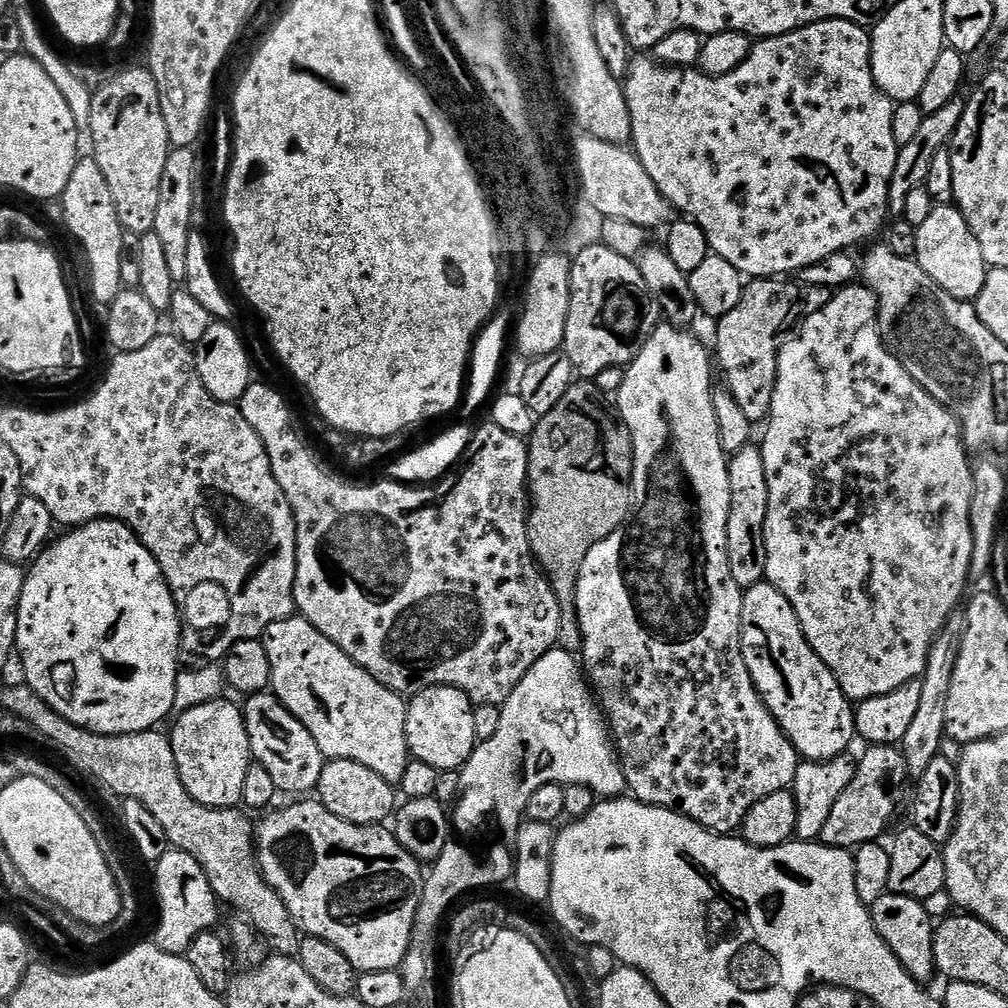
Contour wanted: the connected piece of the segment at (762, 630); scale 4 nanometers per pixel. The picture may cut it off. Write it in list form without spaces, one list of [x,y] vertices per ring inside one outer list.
[[[767,582],[744,589],[740,641],[754,686],[760,692],[760,697],[764,699],[764,705],[768,707],[770,714],[788,735],[788,740],[795,746],[797,753],[804,760],[815,761],[833,760],[845,755],[852,740],[857,739],[853,701],[844,693],[842,686],[836,681],[836,675],[828,669],[826,662],[822,662],[822,658],[818,658],[818,654],[810,646],[798,622],[798,614],[794,614],[794,606],[790,606],[782,590]]]

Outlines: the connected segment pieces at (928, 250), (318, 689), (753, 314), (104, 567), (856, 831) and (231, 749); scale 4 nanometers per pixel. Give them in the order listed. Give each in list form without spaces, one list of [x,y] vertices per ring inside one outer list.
[[[955,206],[933,207],[930,218],[926,218],[926,222],[922,222],[922,226],[916,230],[914,259],[922,266],[922,270],[926,270],[926,274],[930,274],[930,278],[934,278],[934,282],[938,282],[938,286],[942,286],[942,290],[946,290],[946,294],[969,302],[975,302],[978,294],[982,294],[982,286],[987,280],[989,266],[982,258],[982,246],[978,246],[978,238],[974,238],[959,208]]]
[[[293,614],[287,620],[279,620],[269,626],[264,632],[262,643],[266,654],[270,658],[270,670],[272,671],[271,691],[286,706],[286,710],[290,710],[302,722],[302,726],[306,726],[306,730],[310,730],[310,734],[314,738],[314,742],[318,742],[318,750],[322,750],[322,754],[328,760],[353,760],[362,766],[370,766],[370,770],[374,770],[374,774],[382,774],[382,778],[386,778],[393,786],[399,785],[402,774],[406,774],[406,766],[410,759],[408,743],[406,742],[406,714],[408,706],[405,697],[399,692],[391,692],[386,686],[382,686],[373,678],[366,670],[362,670],[362,666],[358,666],[346,653],[338,646],[334,646],[334,642],[330,642],[330,638],[326,638],[326,634],[322,634],[315,626],[304,619],[299,614]]]
[[[756,278],[751,281],[744,289],[744,297],[742,302],[738,302],[738,306],[734,306],[734,310],[730,310],[730,314],[719,317],[718,323],[720,324],[716,328],[716,352],[714,348],[715,357],[718,359],[718,368],[724,371],[724,380],[726,383],[726,391],[730,393],[734,400],[738,402],[746,414],[747,418],[753,422],[767,421],[772,410],[772,399],[774,398],[774,388],[776,386],[776,379],[778,378],[778,360],[780,358],[780,346],[784,343],[786,337],[799,325],[800,321],[806,319],[810,314],[814,314],[818,310],[822,310],[822,306],[826,306],[826,302],[830,302],[834,295],[833,289],[823,288],[822,286],[806,285],[801,282],[797,282],[792,278]]]
[[[95,520],[73,528],[60,541],[44,549],[27,569],[25,588],[21,596],[21,604],[17,614],[17,636],[15,651],[21,656],[20,664],[24,667],[23,679],[29,688],[33,688],[44,701],[62,718],[74,722],[78,726],[88,728],[103,736],[121,736],[135,732],[153,731],[160,723],[173,715],[175,706],[175,684],[182,671],[180,652],[182,653],[182,621],[180,604],[172,597],[170,586],[150,550],[142,546],[135,532],[121,520]]]
[[[877,744],[867,750],[869,752],[856,764],[856,776],[850,782],[850,786],[846,786],[842,798],[838,798],[838,802],[834,802],[834,810],[830,810],[830,818],[826,818],[826,826],[822,826],[819,843],[829,844],[832,848],[855,850],[862,844],[879,841],[880,835],[884,832],[884,827],[895,818],[896,811],[904,803],[904,807],[909,803],[910,784],[908,788],[908,780],[911,781],[913,775],[903,751],[891,744]]]
[[[219,698],[179,713],[175,720],[170,739],[182,786],[208,808],[236,808],[242,801],[246,772],[254,763],[242,708]]]

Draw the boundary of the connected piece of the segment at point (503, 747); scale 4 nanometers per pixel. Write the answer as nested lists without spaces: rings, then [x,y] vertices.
[[[553,650],[545,654],[545,656],[534,665],[526,674],[526,678],[522,678],[522,682],[518,682],[518,686],[510,694],[510,698],[500,708],[500,725],[494,738],[482,740],[477,743],[476,749],[472,752],[472,757],[464,764],[460,772],[460,788],[458,799],[455,801],[456,812],[454,808],[454,838],[448,841],[446,850],[442,850],[442,854],[431,865],[430,871],[427,873],[424,882],[424,893],[420,899],[418,906],[418,914],[414,922],[414,930],[412,931],[412,945],[408,947],[408,953],[402,965],[402,975],[406,990],[420,1004],[428,1004],[436,996],[436,968],[432,965],[432,952],[428,949],[428,943],[436,936],[436,931],[440,928],[440,919],[444,916],[444,911],[455,902],[459,896],[464,896],[467,892],[472,892],[475,888],[488,888],[491,884],[504,884],[513,879],[516,870],[516,843],[518,842],[518,834],[520,833],[520,825],[525,823],[528,805],[532,802],[532,795],[539,788],[549,786],[567,786],[573,782],[585,784],[591,792],[596,793],[600,798],[620,798],[625,795],[626,785],[624,782],[624,767],[620,764],[619,755],[614,747],[613,737],[610,735],[610,725],[590,687],[589,681],[586,679],[586,673],[582,667],[581,661],[576,660],[568,652],[560,652],[561,650]]]

